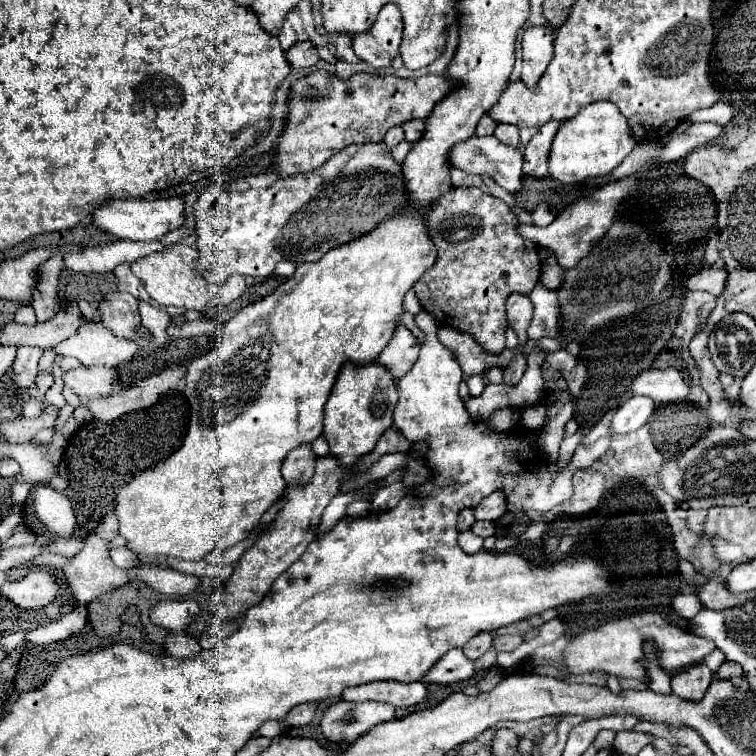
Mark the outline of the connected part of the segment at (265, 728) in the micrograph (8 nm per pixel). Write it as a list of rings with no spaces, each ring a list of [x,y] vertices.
[[[266,720],[260,728],[258,728],[258,734],[260,736],[268,736],[268,738],[274,738],[280,734],[280,726],[276,720]]]

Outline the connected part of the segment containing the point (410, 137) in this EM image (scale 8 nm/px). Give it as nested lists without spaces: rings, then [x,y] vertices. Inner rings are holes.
[[[408,120],[402,124],[404,128],[404,134],[406,134],[406,140],[408,142],[416,142],[422,134],[422,128],[424,128],[424,120]]]

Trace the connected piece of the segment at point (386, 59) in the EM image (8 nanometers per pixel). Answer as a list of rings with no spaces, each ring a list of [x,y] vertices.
[[[386,4],[380,10],[370,32],[366,32],[366,36],[356,36],[352,42],[356,56],[364,60],[366,54],[366,62],[376,70],[388,68],[392,60],[398,56],[402,22],[396,18],[402,18],[398,8],[394,8],[394,4]]]

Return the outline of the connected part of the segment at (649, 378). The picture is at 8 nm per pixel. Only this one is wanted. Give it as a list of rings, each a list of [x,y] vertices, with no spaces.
[[[676,368],[644,370],[630,382],[630,392],[640,396],[650,396],[654,402],[680,402],[688,396],[688,386],[684,384]]]

